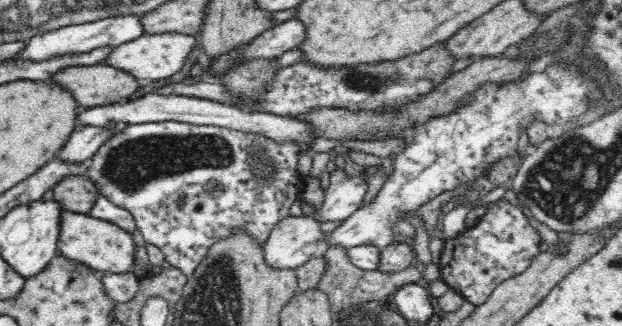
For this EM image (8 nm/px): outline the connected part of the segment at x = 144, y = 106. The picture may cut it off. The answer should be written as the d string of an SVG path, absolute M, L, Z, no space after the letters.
M152 92L135 101L128 100L107 106L87 108L85 111L77 114L76 123L85 126L107 127L110 121L125 123L125 125L179 121L181 123L190 123L191 125L216 125L217 127L228 127L229 129L236 129L245 133L259 133L279 143L281 141L296 141L300 145L300 149L307 151L300 153L298 161L298 173L303 178L308 175L311 169L311 160L314 154L313 151L309 150L307 143L311 143L316 138L313 130L311 130L311 126L307 122L295 120L295 118L290 116L245 111L237 108L237 106L227 106L215 101L198 99L197 97L176 97L175 95L173 97L164 97L163 95L153 95Z

